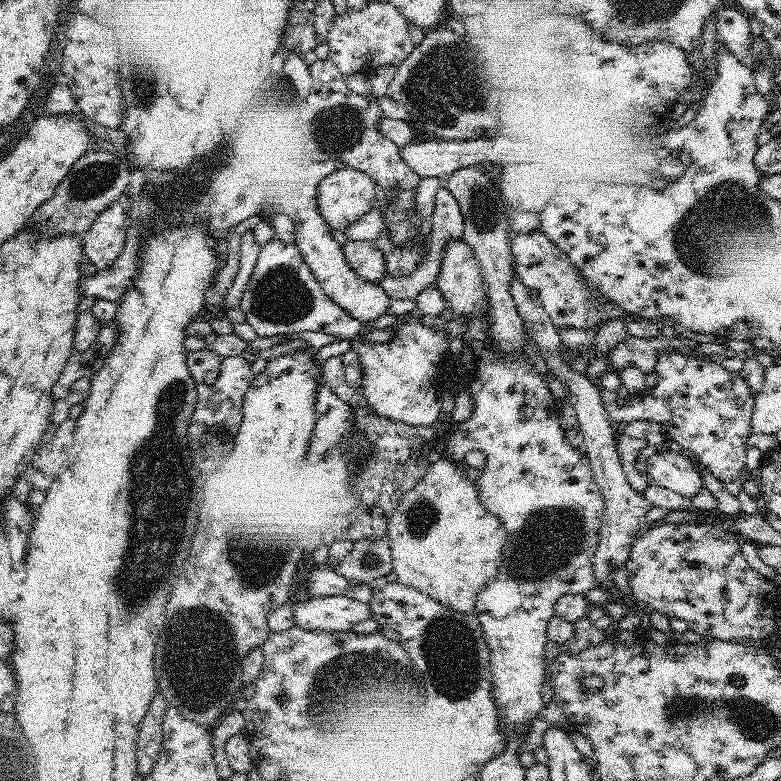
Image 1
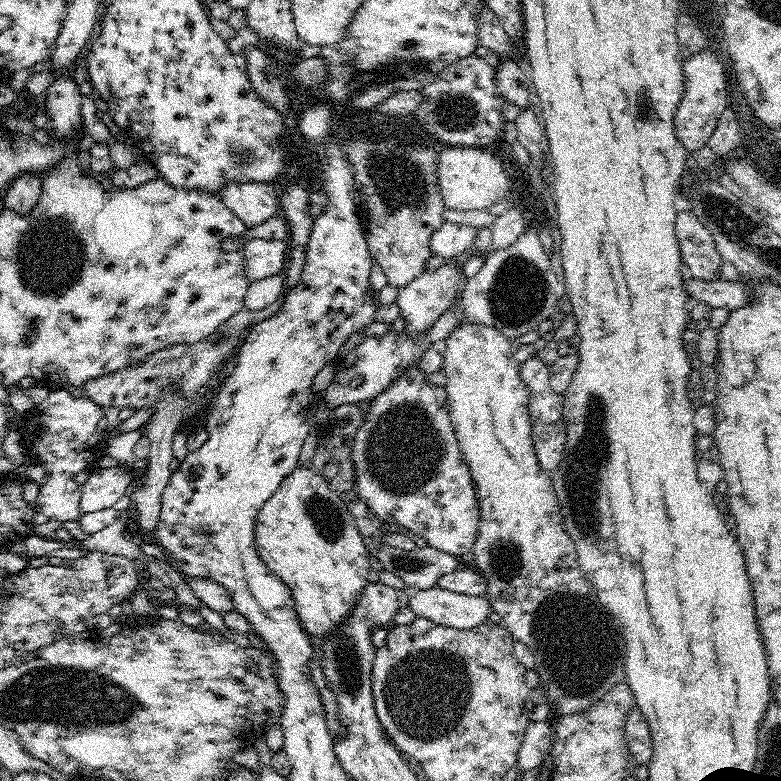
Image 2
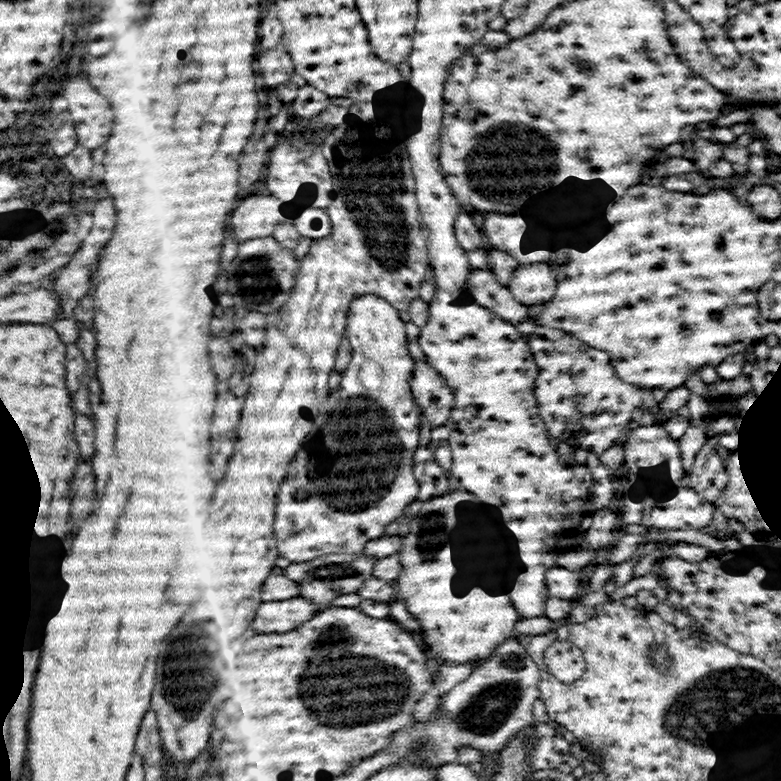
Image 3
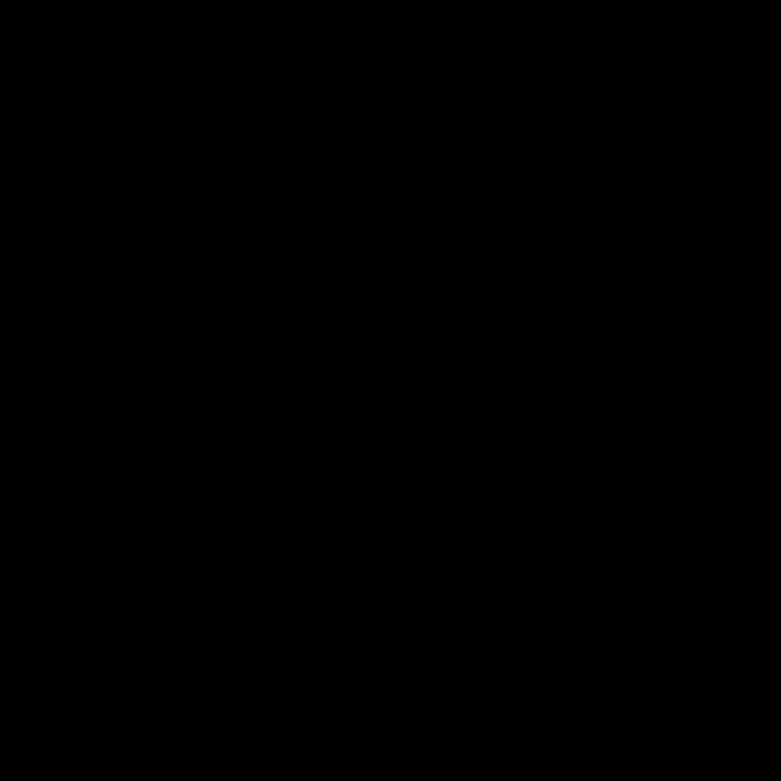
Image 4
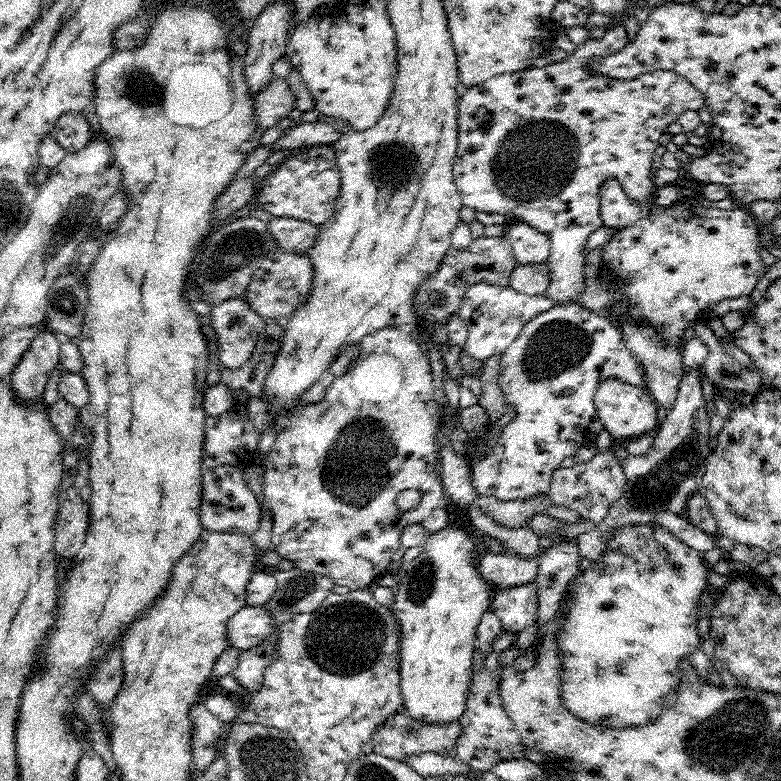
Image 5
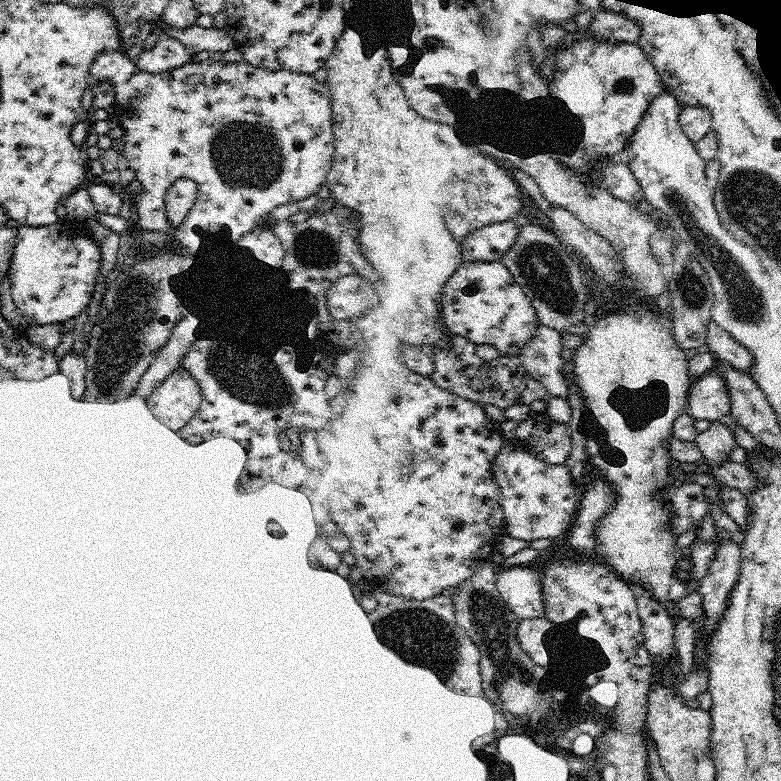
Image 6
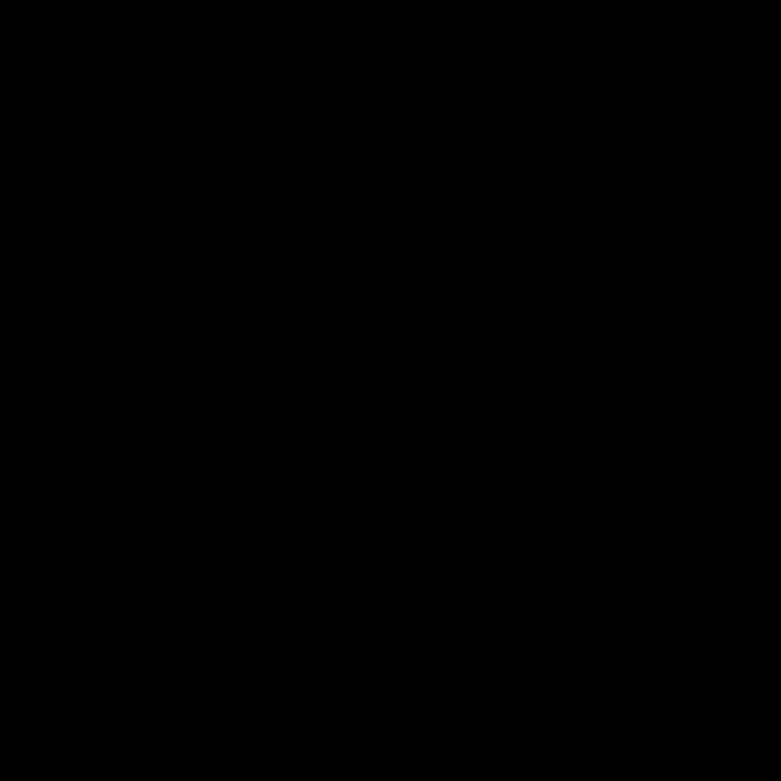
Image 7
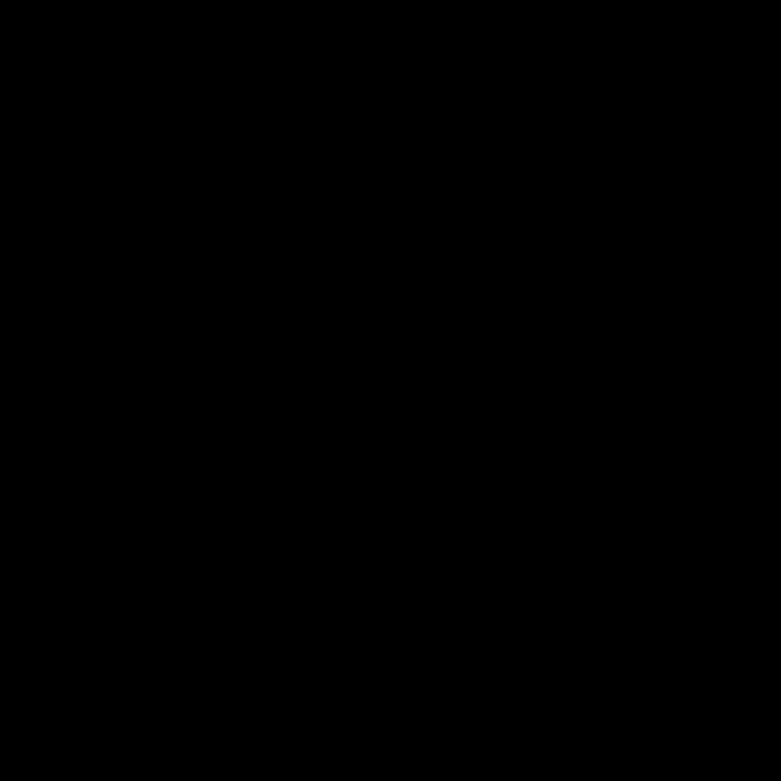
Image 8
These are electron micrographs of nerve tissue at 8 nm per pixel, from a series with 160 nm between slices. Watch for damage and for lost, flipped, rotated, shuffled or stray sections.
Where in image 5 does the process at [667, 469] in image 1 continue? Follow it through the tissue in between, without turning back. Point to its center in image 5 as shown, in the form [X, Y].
[624, 412]

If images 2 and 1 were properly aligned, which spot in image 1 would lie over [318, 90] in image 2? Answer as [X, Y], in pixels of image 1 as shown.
[421, 102]

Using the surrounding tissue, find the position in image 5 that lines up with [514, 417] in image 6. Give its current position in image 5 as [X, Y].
[255, 420]

